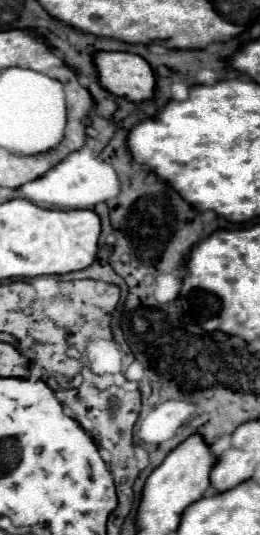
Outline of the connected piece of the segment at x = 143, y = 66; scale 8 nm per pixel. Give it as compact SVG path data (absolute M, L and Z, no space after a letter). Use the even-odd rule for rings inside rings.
M97 52L99 82L117 98L145 102L155 96L155 74L149 62L129 52Z

